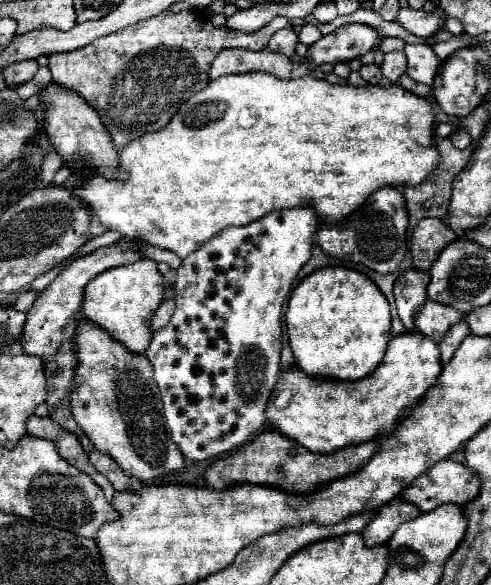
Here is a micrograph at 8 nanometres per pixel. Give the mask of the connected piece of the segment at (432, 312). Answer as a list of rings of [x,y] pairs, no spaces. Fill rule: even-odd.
[[[427,301],[415,315],[415,327],[435,343],[441,343],[445,331],[459,319],[465,319],[461,311],[435,301]]]

